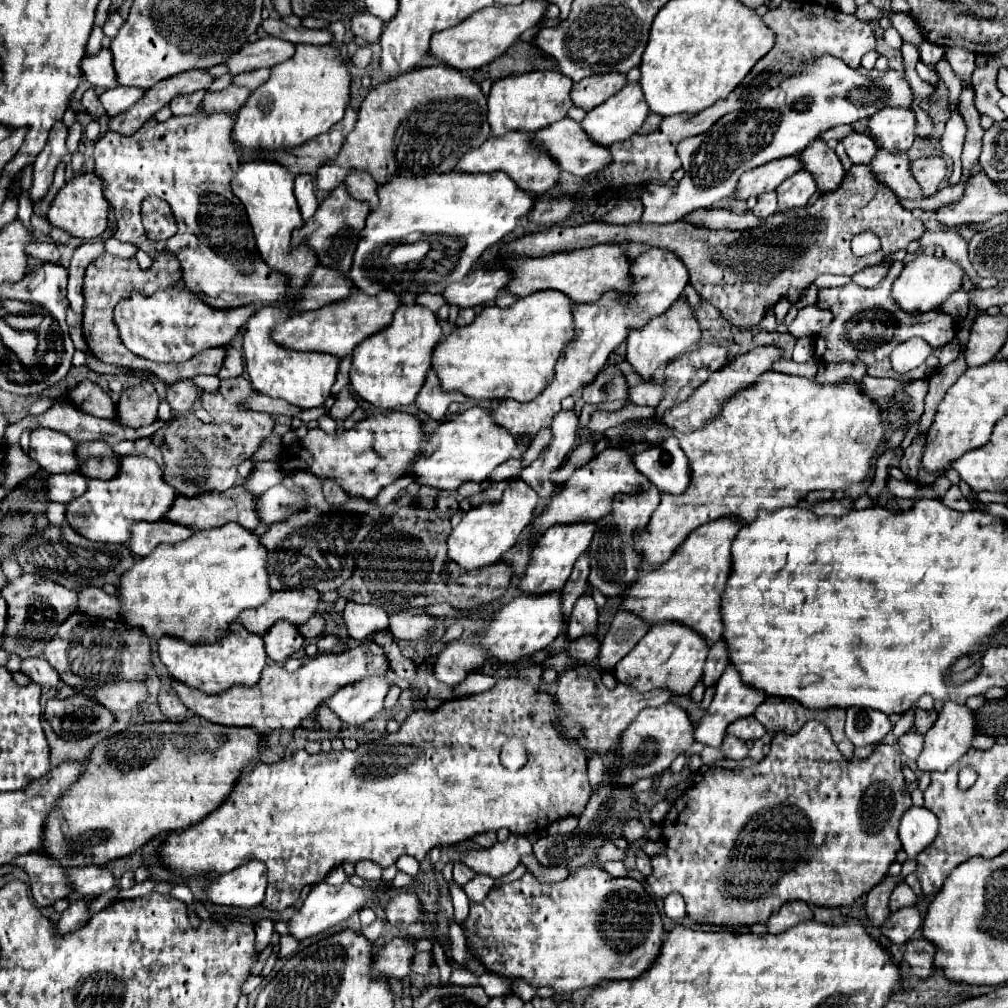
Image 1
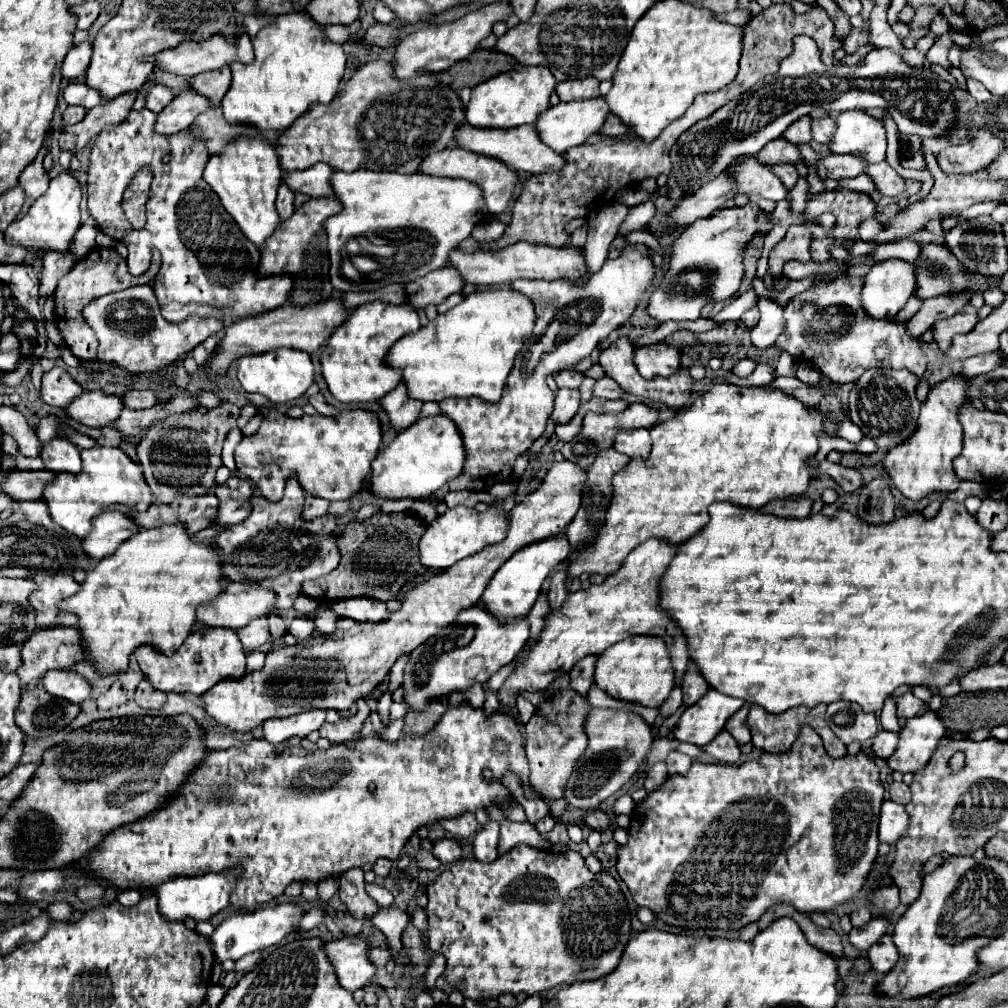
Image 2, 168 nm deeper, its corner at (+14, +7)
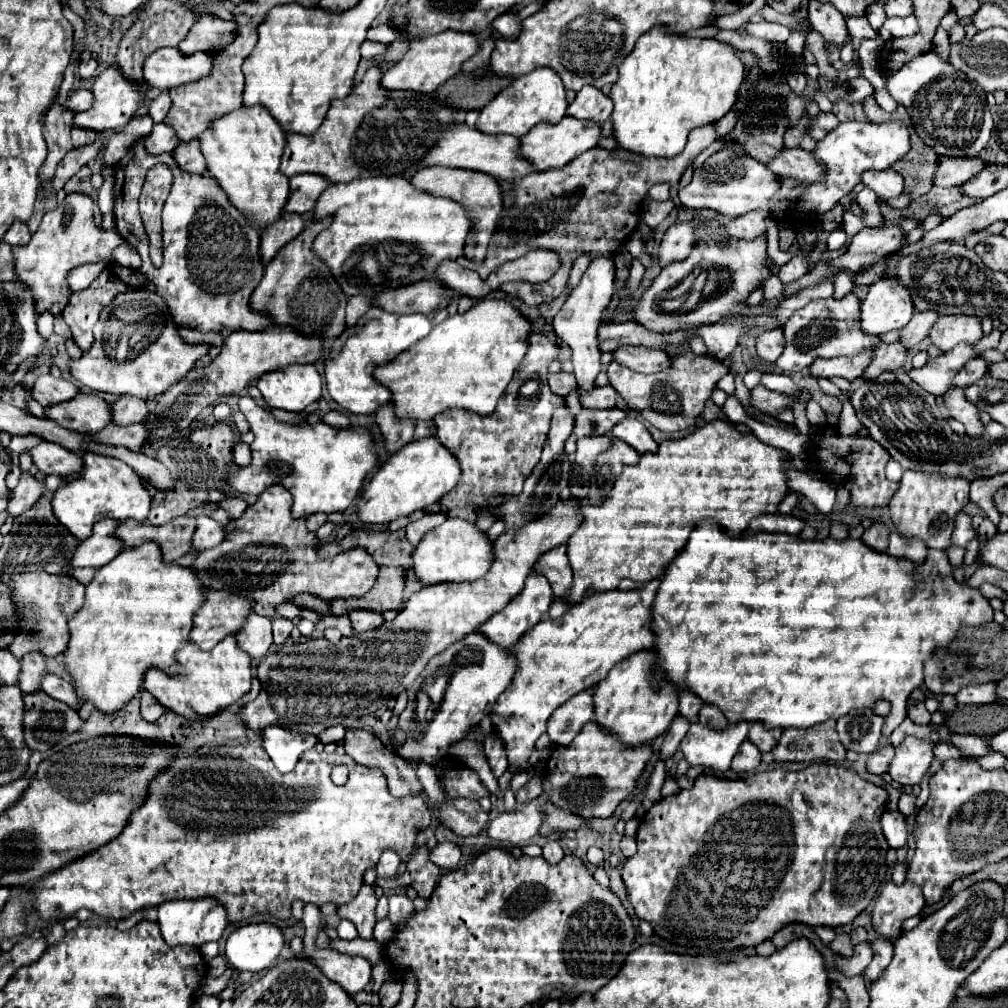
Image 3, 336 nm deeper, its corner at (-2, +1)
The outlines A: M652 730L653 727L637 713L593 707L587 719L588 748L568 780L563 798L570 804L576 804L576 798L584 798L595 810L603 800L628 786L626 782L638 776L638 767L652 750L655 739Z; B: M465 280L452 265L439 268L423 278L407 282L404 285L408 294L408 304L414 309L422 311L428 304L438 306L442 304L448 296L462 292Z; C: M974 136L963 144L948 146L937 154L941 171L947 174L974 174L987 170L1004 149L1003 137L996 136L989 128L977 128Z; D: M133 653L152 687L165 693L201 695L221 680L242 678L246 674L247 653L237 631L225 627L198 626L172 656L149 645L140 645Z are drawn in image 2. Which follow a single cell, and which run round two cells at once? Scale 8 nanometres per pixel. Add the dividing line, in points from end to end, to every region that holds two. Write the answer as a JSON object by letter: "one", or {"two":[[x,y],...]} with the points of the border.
{"A":"one","B":"one","C":"one","D":"one"}

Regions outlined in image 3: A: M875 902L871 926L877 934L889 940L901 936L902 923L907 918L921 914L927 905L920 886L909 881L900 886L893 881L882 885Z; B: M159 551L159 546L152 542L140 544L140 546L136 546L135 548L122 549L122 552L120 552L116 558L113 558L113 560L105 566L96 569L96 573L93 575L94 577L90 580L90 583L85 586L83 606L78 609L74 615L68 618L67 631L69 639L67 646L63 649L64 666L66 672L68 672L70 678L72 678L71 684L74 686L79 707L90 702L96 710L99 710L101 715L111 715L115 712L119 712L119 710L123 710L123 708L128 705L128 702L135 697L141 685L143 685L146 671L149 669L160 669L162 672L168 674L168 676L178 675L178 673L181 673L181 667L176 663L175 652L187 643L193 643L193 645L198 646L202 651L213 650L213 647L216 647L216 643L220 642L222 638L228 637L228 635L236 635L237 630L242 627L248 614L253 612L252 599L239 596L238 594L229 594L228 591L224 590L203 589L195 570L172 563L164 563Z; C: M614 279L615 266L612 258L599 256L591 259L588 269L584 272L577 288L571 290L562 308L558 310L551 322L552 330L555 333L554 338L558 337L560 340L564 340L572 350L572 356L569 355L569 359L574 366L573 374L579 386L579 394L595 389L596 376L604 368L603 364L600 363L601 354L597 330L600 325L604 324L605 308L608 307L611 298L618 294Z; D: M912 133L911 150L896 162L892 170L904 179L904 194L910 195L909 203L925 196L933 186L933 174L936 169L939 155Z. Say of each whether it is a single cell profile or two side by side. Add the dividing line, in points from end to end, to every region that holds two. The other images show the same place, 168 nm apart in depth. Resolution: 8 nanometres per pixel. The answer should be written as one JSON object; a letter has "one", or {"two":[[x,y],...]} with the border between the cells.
{"A":"one","B":{"two":[[206,590],[201,605],[192,614],[191,630],[188,634],[189,642]]},"C":"one","D":"one"}

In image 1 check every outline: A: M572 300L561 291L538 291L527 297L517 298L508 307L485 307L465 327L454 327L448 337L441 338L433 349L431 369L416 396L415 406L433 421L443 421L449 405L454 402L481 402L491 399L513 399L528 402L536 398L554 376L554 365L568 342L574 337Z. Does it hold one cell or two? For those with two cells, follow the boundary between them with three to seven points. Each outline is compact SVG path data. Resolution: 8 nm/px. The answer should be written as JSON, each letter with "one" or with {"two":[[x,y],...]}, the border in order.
{"A":{"two":[[431,367],[439,385],[444,390],[459,391],[470,400]]}}

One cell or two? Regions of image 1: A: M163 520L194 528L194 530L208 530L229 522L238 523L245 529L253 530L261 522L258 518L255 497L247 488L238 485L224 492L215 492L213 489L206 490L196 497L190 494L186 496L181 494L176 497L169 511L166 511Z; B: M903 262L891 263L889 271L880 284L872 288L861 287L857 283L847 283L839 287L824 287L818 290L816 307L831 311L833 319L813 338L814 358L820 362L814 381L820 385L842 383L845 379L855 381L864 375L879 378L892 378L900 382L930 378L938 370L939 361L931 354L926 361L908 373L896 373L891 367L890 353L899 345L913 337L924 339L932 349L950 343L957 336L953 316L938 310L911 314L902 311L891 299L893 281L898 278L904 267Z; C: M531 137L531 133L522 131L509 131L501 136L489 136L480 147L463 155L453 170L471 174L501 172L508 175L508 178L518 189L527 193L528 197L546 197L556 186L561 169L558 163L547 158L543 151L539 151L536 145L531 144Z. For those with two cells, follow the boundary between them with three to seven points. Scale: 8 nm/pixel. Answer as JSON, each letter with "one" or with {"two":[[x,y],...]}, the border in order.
{"A":"one","B":{"two":[[820,363],[823,361],[831,363],[855,363],[859,361],[865,367],[867,373]]},"C":"one"}

